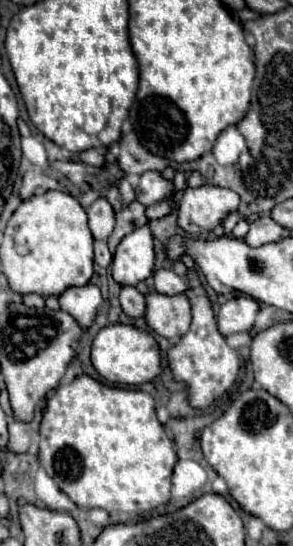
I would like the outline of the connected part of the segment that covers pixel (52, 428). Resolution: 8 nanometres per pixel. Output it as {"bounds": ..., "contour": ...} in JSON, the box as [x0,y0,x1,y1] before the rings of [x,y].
{"bounds":[38,374,176,514],"contour":[[[88,374],[76,376],[70,384],[60,384],[46,398],[40,422],[38,460],[48,476],[80,508],[104,508],[106,512],[148,514],[170,498],[170,476],[176,464],[172,440],[166,436],[154,412],[154,400],[148,392],[114,388],[94,380]]]}

